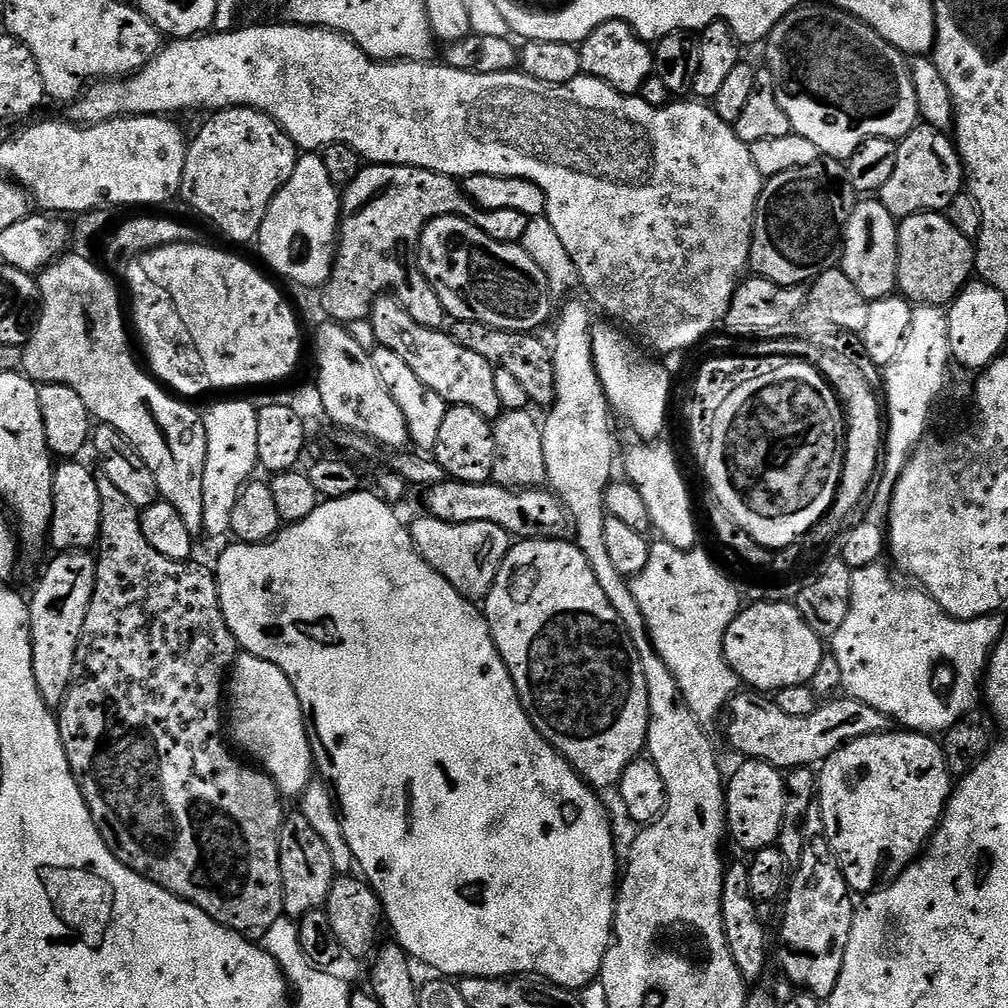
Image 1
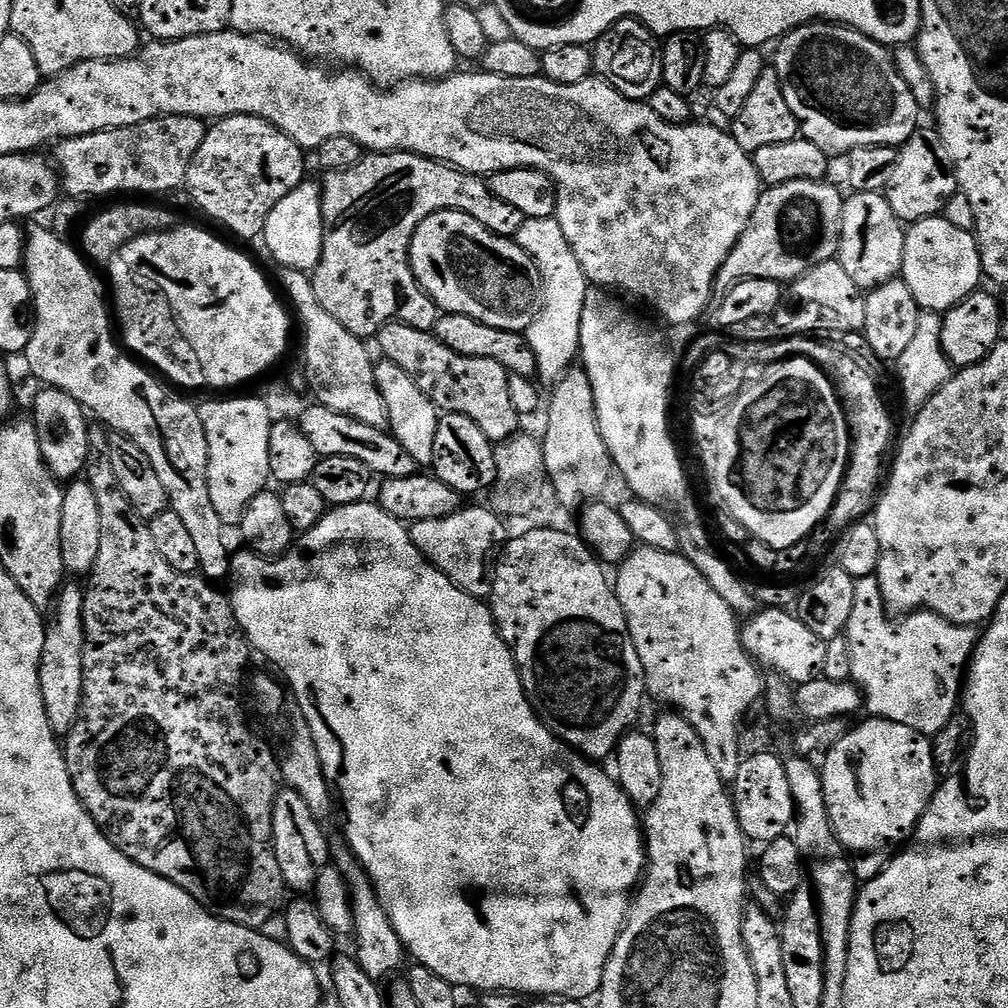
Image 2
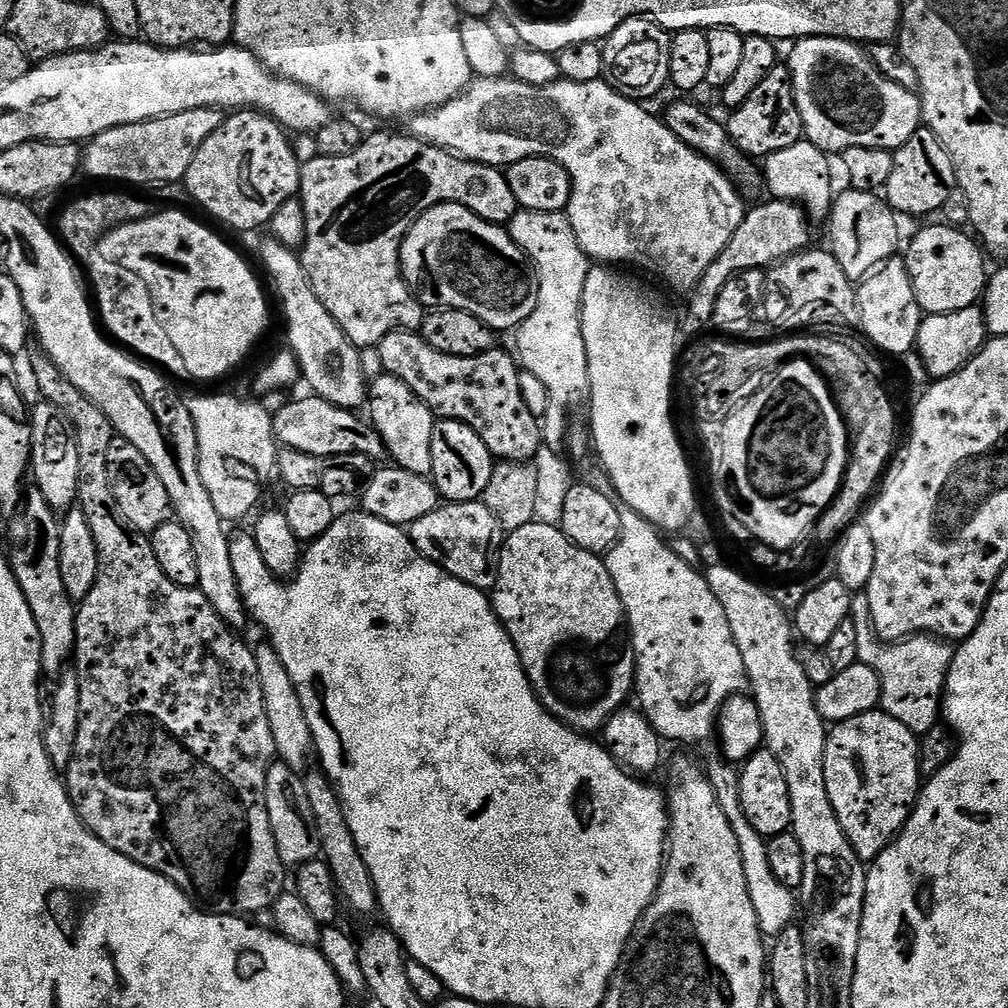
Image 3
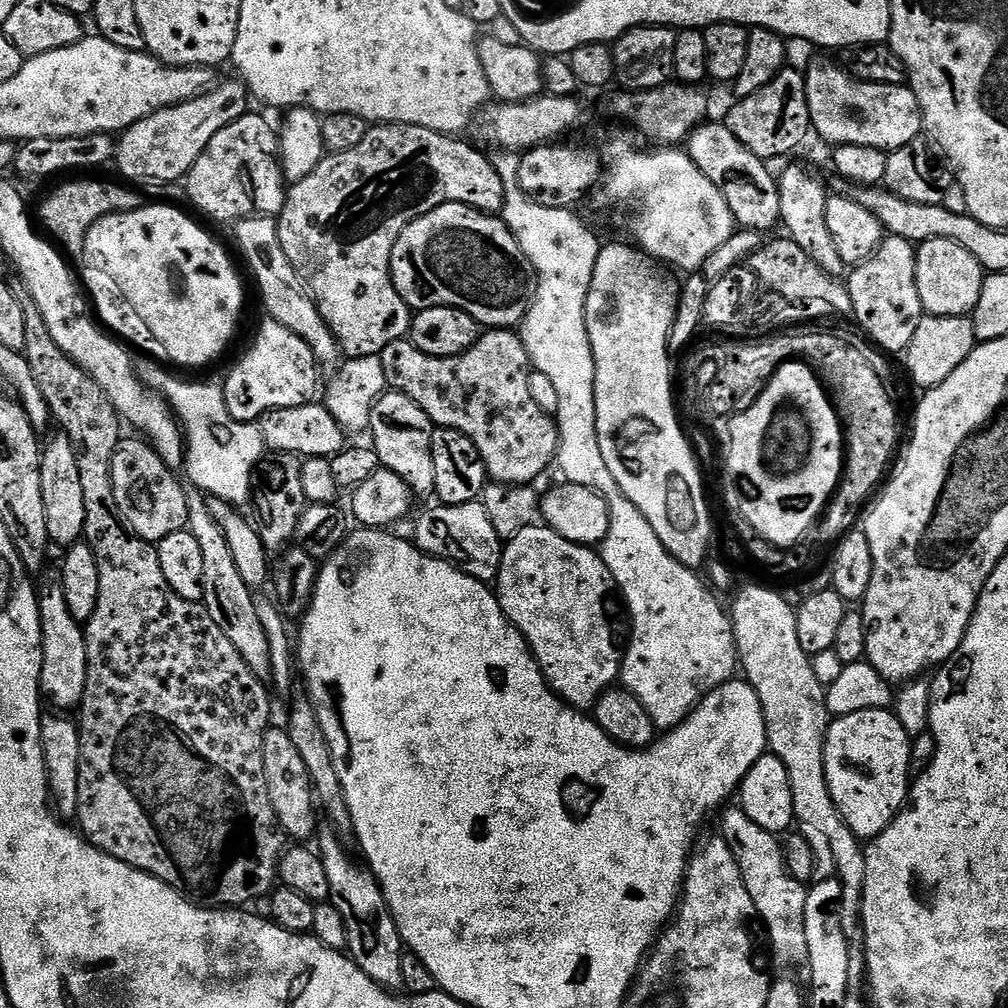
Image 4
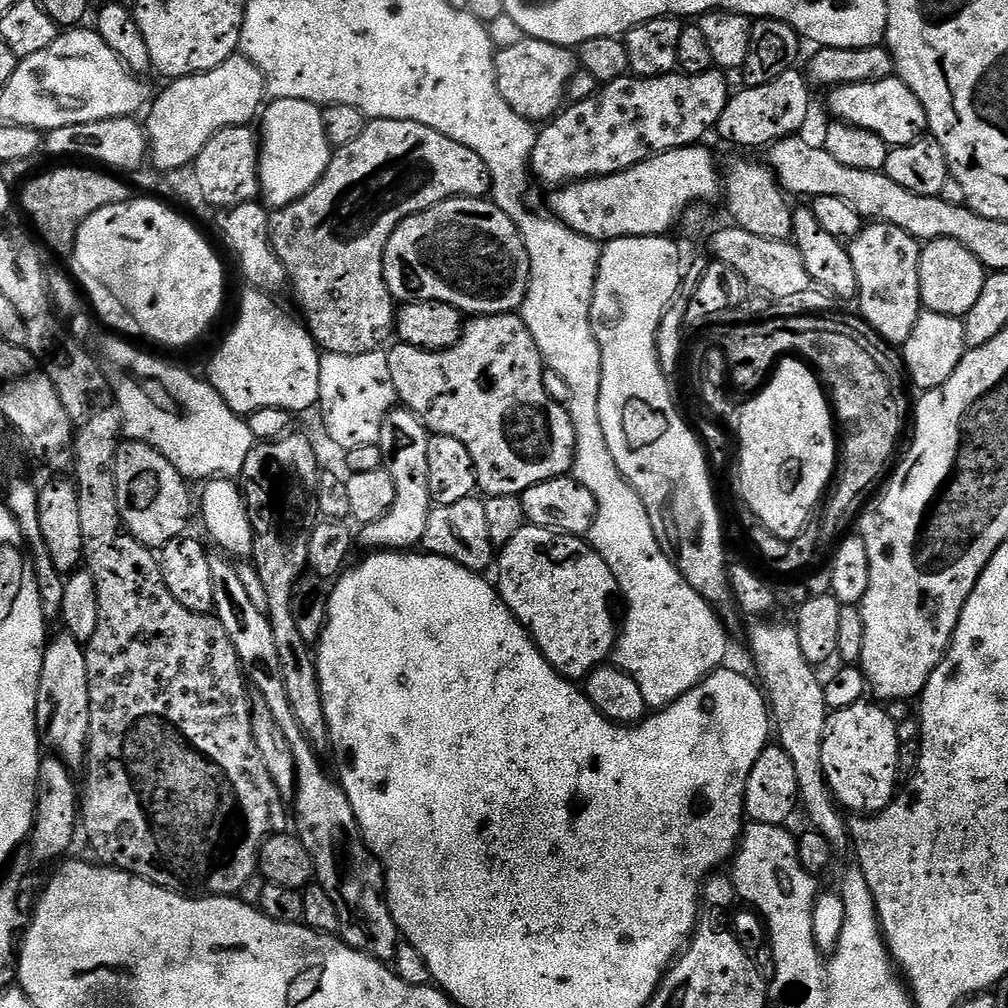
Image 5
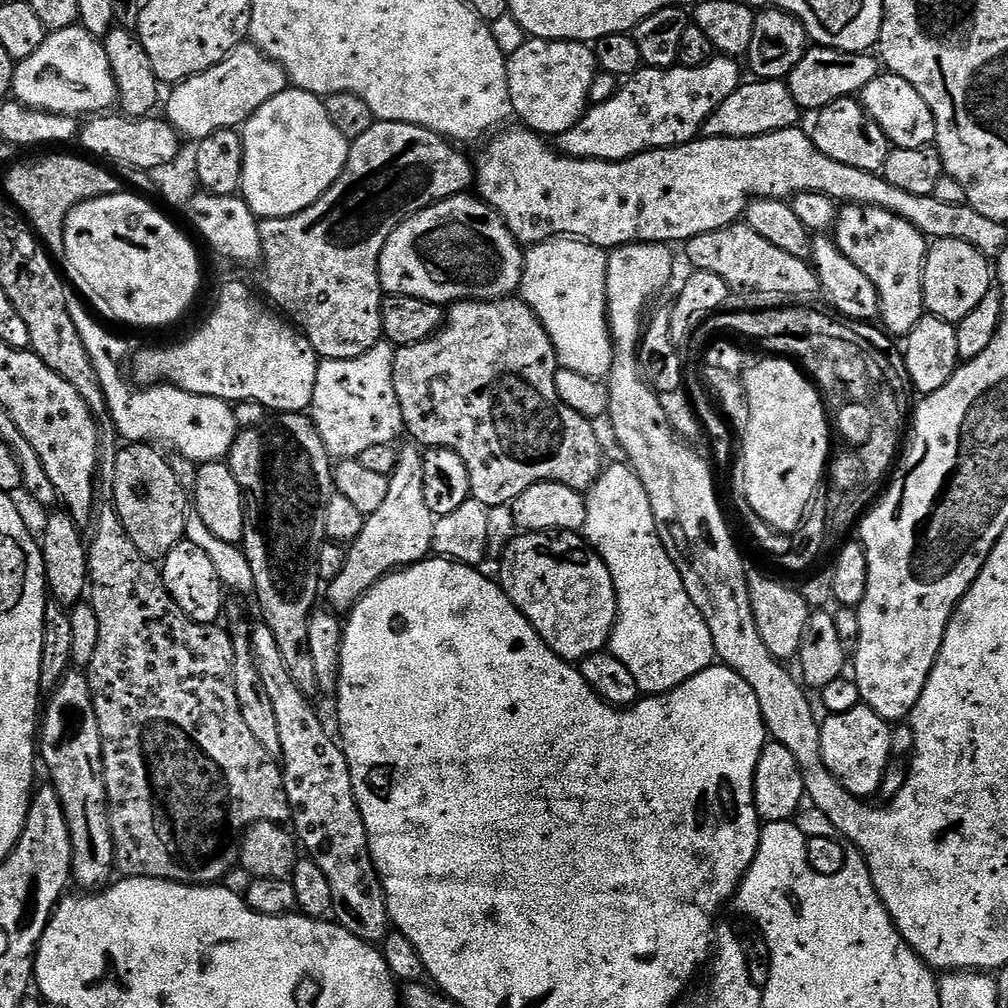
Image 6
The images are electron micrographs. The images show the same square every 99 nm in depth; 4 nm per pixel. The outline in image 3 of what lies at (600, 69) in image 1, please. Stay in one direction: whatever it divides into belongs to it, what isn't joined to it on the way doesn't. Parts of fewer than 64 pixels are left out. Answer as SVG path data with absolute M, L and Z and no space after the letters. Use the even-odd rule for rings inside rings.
M651 18L623 20L602 44L607 79L628 99L648 102L651 96L656 96L664 87L669 87L672 38L673 33L666 31Z

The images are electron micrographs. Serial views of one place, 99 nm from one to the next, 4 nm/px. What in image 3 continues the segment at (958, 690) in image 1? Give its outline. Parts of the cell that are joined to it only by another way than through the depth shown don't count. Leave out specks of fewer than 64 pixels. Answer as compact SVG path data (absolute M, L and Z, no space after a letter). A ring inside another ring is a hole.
M864 594L853 595L850 619L858 630L859 663L870 666L870 670L874 670L882 682L882 711L898 718L898 722L902 722L902 726L906 726L911 732L923 734L930 730L942 716L944 687L952 665L953 645L931 634L909 636L907 640L895 642L881 640L872 629L870 606L867 595Z

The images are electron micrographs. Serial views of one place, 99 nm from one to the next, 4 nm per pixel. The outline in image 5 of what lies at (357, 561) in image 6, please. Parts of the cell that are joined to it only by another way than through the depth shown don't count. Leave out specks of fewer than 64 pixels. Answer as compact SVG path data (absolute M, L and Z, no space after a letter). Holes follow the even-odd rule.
M397 406L390 414L386 414L379 445L384 455L384 467L388 469L390 478L394 478L394 506L390 506L390 510L382 518L378 518L378 522L370 522L359 529L359 547L361 544L362 547L368 548L364 550L412 550L423 541L426 534L426 518L434 507L430 498L430 466L426 463L429 439L428 429L410 409Z

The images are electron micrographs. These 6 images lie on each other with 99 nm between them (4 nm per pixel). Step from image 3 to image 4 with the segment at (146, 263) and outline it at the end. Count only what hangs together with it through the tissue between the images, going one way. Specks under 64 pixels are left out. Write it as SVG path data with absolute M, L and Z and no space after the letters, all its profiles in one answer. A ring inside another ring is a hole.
M149 203L145 207L130 210L129 212L111 212L98 222L94 222L94 226L90 226L84 243L84 255L82 257L84 276L82 272L82 280L86 285L87 295L90 297L98 316L98 311L100 311L101 317L99 316L99 319L117 337L123 338L129 345L137 344L142 351L149 352L150 355L157 356L160 360L173 360L174 363L185 364L188 368L200 368L203 364L218 359L227 350L228 343L231 342L232 335L235 334L236 327L240 324L240 311L244 308L244 284L240 281L240 276L236 273L236 268L232 265L227 250L206 229L199 228L186 213L179 212L178 209L171 208L168 204L151 204Z

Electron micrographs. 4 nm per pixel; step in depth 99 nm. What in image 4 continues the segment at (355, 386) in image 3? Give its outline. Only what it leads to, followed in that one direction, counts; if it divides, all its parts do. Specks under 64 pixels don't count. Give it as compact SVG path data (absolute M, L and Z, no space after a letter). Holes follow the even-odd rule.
M248 216L239 221L235 228L236 244L240 247L253 278L256 279L260 300L268 311L265 312L267 319L278 322L286 326L286 330L298 334L298 338L302 338L310 346L317 365L339 365L342 360L340 343L334 338L330 326L326 326L301 269L292 264L290 258L286 258L286 250L282 250L282 242L278 238L276 220L270 216Z

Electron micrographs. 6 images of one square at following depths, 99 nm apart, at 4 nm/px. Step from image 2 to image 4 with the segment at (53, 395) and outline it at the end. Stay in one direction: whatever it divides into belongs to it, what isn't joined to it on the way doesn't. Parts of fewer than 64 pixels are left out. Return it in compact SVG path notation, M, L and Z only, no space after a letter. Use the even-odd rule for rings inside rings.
M63 434L49 435L43 441L42 503L46 505L46 530L49 541L60 550L67 550L81 543L86 526L86 501L82 498L82 481L78 479L78 462L70 438Z

